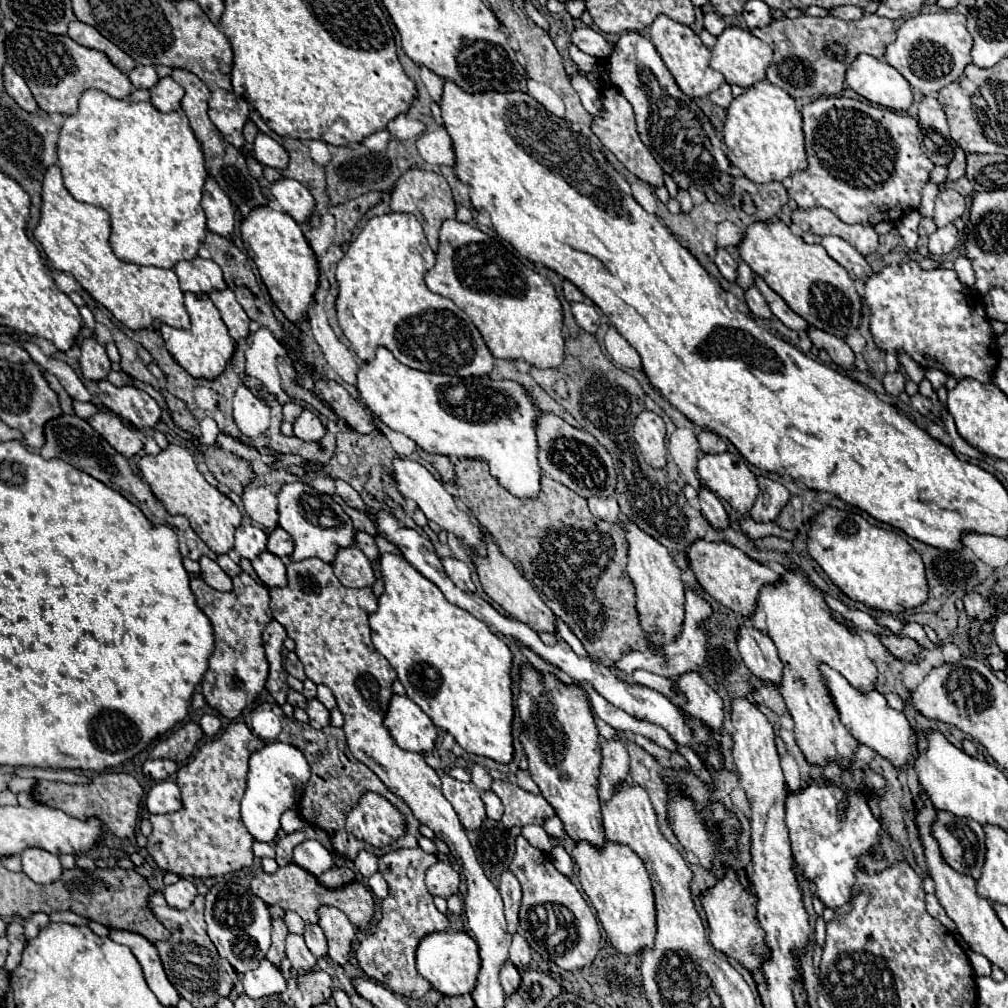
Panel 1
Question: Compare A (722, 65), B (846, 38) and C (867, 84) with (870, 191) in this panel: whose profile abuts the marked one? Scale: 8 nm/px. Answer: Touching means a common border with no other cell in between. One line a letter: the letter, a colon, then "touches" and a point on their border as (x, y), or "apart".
A: apart
B: touches (826, 95)
C: touches (885, 107)

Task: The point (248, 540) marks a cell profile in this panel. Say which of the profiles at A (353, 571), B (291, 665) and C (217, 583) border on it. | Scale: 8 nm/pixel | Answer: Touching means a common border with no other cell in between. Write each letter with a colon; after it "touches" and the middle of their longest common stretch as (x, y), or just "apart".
A: apart
B: apart
C: apart

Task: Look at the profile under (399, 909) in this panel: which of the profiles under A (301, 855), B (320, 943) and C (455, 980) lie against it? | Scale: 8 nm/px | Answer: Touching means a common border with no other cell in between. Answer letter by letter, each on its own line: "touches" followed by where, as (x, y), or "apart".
A: apart
B: apart
C: touches (415, 954)

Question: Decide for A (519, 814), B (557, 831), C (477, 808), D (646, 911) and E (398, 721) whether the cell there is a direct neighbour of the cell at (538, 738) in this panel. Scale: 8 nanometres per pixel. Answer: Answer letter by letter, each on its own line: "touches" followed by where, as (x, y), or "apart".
A: touches (548, 802)
B: touches (562, 823)
C: apart
D: touches (590, 842)
E: apart

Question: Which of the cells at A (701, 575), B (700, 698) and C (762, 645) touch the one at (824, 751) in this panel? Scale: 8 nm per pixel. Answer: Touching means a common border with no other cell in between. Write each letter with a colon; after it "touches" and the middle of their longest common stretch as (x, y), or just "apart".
A: touches (763, 586)
B: apart
C: touches (778, 657)

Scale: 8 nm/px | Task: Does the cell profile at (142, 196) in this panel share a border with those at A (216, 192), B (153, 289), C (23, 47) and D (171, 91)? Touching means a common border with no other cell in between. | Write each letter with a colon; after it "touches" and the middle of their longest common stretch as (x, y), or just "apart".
A: touches (202, 205)
B: touches (110, 225)
C: touches (98, 90)
D: touches (161, 111)

